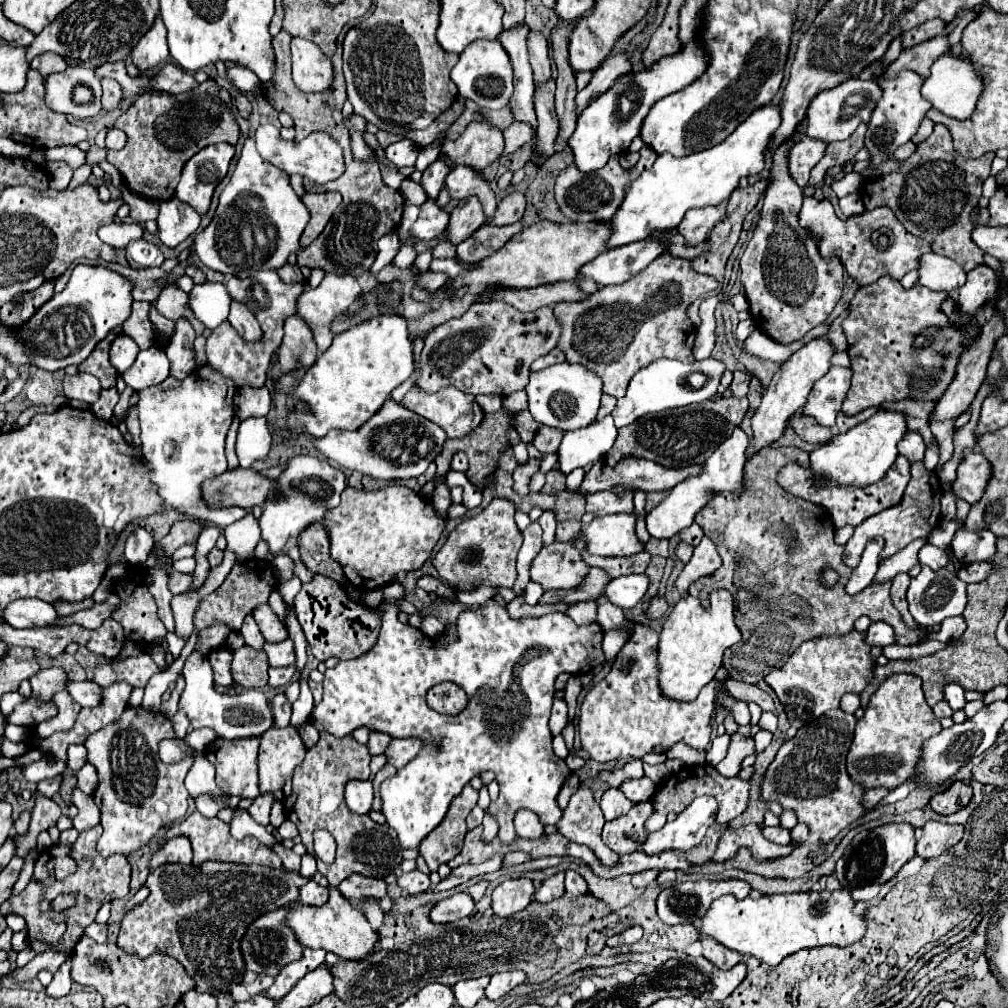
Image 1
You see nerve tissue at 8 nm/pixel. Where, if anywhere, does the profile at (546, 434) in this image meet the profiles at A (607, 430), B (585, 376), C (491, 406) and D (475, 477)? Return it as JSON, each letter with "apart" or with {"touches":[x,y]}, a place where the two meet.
{"A":{"touches":[559,442]},"B":{"touches":[553,427]},"C":"apart","D":{"touches":[534,432]}}

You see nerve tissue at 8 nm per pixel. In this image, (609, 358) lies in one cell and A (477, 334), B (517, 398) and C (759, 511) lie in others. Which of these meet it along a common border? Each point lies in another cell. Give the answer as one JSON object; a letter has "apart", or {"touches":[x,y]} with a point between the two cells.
{"A":{"touches":[560,325]},"B":"apart","C":"apart"}

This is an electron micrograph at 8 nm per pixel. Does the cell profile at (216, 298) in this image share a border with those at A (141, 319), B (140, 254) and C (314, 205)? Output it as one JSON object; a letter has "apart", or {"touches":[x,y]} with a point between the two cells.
{"A":"apart","B":"apart","C":"apart"}

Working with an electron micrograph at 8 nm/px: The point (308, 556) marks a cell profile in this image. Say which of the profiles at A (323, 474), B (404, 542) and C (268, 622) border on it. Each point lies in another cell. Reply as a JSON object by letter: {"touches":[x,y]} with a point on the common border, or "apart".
{"A":{"touches":[308,524]},"B":{"touches":[330,554]},"C":"apart"}

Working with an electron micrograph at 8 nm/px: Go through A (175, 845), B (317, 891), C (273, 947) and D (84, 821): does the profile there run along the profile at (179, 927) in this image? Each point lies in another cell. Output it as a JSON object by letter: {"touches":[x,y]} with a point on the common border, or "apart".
{"A":{"touches":[171,863]},"B":{"touches":[300,888]},"C":{"touches":[249,927]},"D":"apart"}

